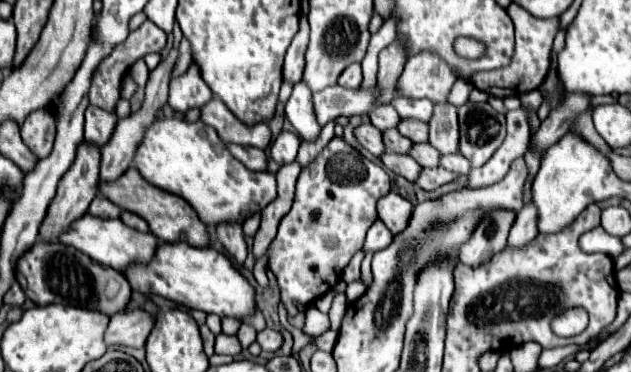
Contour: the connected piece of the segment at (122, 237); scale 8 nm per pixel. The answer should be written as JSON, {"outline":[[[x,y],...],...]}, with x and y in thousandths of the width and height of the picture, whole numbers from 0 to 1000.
{"outline":[[[139,573],[130,578],[124,594],[117,594],[111,621],[95,632],[92,648],[120,664],[124,675],[130,675],[139,691],[146,691],[149,702],[155,702],[158,712],[171,712],[193,734],[200,728],[200,718],[206,707],[231,712],[235,702],[241,702],[241,691],[247,685],[247,669],[254,659],[250,637],[244,637],[241,626],[222,626],[216,616],[206,616],[190,589],[158,589],[158,583],[146,583]]]}

